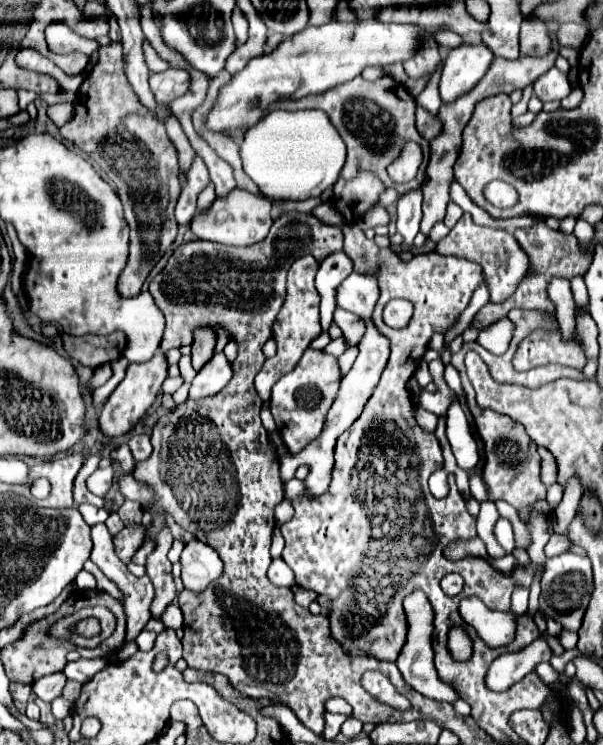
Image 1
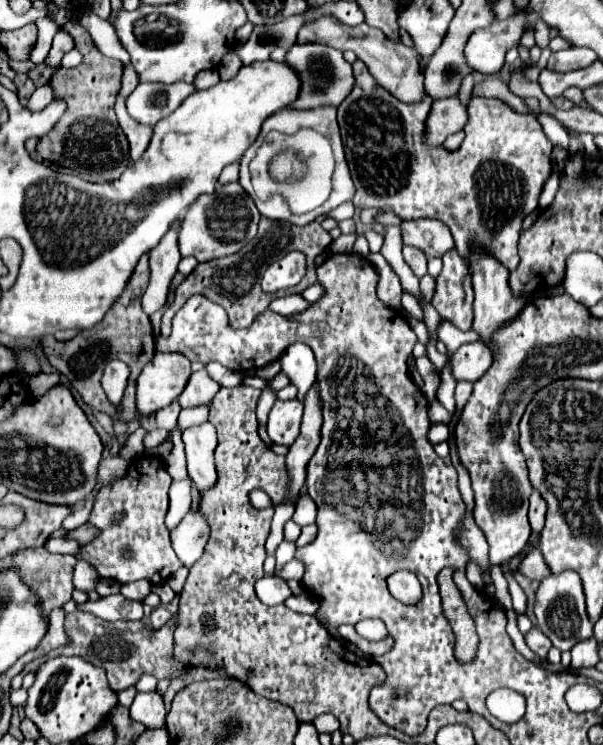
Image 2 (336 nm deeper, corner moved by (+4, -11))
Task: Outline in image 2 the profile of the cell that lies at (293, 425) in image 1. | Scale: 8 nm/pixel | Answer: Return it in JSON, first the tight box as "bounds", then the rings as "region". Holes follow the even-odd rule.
{"bounds":[268,400,302,446],"region":[[[298,400],[276,402],[268,414],[268,436],[274,444],[290,446],[300,434],[302,404]]]}

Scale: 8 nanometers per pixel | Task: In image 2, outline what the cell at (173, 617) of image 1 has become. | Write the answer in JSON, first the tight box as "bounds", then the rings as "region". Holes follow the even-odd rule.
{"bounds":[150,606,172,628],"region":[[[164,606],[154,608],[154,610],[152,610],[152,614],[150,614],[152,628],[160,628],[160,626],[164,626],[164,624],[166,624],[166,620],[168,620],[170,616],[172,616],[172,614],[170,614],[170,610],[166,610]]]}

